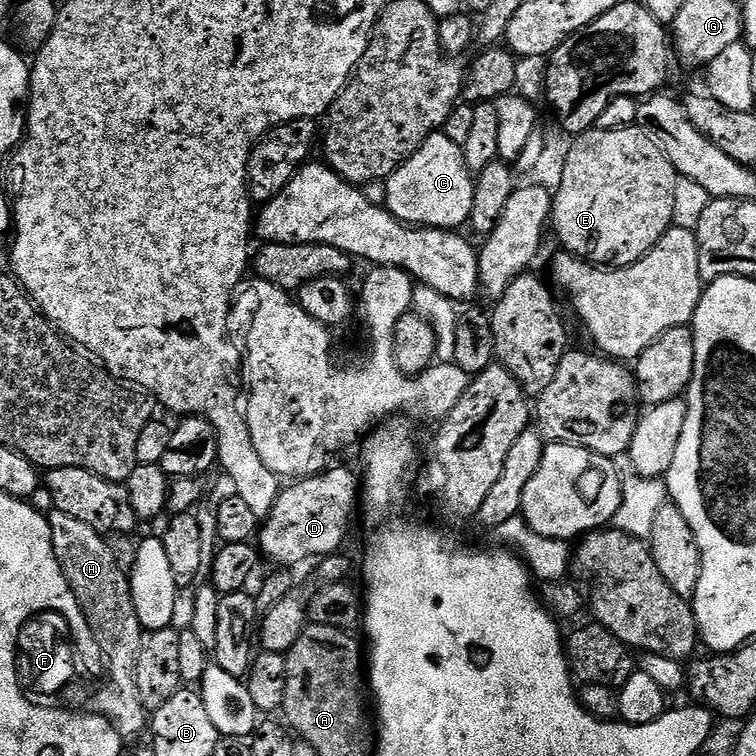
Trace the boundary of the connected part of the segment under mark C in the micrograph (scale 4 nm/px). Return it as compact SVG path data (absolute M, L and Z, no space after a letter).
M441 130L430 133L412 157L392 171L383 185L382 204L401 224L413 228L460 230L468 224L470 210L474 210L475 185L473 173L464 162L463 147L452 142Z

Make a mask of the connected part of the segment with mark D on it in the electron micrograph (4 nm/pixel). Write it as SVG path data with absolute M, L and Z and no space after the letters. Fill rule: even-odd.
M329 467L319 476L306 476L281 487L274 510L259 525L258 548L276 566L292 566L303 560L315 561L339 553L352 520L352 507L358 504L362 484L348 468Z

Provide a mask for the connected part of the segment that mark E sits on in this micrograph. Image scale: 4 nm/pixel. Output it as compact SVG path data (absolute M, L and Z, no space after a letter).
M635 126L619 128L618 130L596 128L585 132L583 136L575 137L573 148L570 150L569 157L566 158L561 185L556 188L552 198L550 228L551 231L556 231L556 236L560 239L559 247L565 252L571 252L580 260L587 260L590 264L606 268L625 268L634 262L638 262L668 233L668 229L673 227L674 188L677 177L676 167L672 165L670 158L666 158L666 154L662 154L662 150L658 150L658 146L654 146L654 142L650 142L650 138L646 138L646 134L642 134L642 130Z

